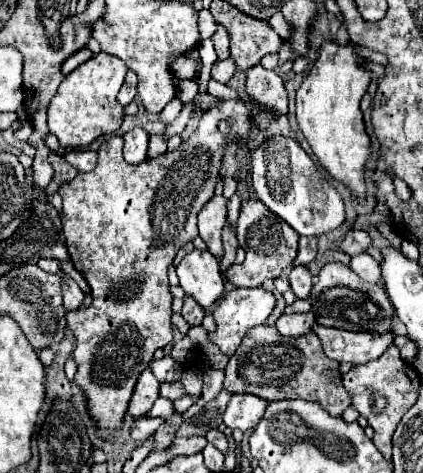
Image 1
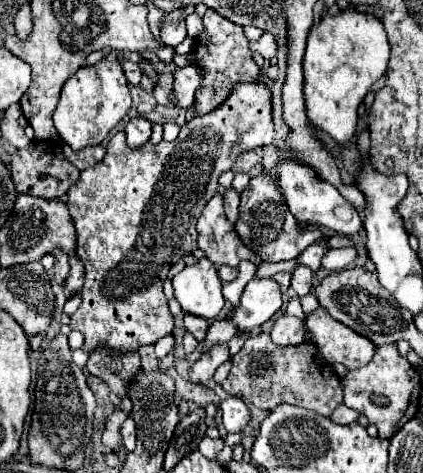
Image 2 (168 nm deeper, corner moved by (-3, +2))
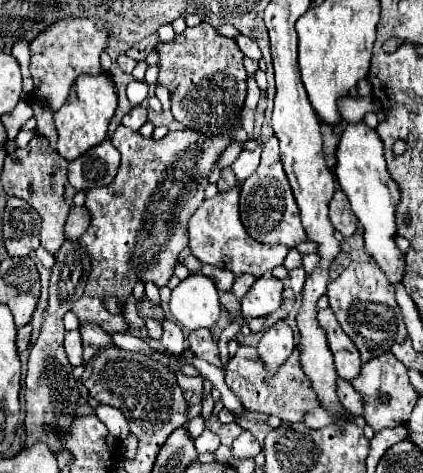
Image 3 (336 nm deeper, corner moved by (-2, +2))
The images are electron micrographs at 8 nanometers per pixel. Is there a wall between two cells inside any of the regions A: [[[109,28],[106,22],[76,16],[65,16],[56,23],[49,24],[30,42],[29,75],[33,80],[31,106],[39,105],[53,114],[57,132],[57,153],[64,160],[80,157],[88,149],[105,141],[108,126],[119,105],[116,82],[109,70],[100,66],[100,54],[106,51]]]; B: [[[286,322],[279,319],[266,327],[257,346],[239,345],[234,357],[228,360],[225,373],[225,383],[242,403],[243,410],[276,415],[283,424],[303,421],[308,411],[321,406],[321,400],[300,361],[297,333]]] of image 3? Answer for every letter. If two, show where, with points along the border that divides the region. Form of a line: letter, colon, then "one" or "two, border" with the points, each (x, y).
A: two, border (103, 70), (96, 74), (80, 74), (71, 84), (63, 104), (54, 114)
B: two, border (257, 346), (258, 356), (271, 371), (274, 371), (296, 348)

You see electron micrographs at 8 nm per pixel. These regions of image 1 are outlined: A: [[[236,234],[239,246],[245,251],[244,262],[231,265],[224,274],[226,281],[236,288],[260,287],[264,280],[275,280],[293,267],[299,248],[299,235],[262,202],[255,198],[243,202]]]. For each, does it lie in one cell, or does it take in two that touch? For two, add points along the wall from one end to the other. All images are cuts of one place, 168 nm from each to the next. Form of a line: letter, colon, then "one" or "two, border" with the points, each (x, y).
A: one

